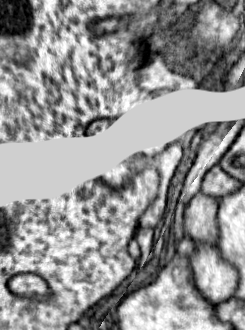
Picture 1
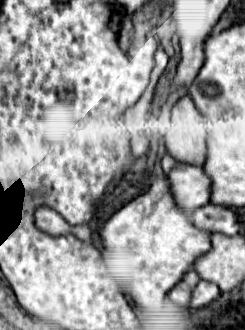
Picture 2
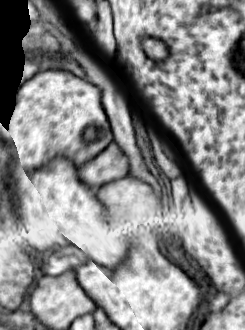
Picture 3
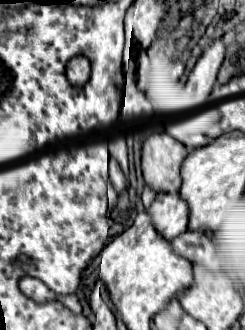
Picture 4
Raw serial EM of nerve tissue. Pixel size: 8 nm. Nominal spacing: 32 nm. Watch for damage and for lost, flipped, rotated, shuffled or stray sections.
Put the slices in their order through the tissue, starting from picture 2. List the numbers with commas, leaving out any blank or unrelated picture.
2, 4, 3, 1

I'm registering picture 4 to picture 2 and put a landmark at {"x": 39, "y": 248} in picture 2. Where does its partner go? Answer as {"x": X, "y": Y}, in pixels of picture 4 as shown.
{"x": 26, "y": 316}

